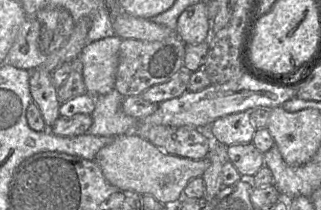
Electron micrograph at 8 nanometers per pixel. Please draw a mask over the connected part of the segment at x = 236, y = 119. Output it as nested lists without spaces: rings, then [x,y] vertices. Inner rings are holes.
[[[239,112],[216,119],[209,127],[209,136],[213,142],[230,146],[252,143],[255,131],[249,113]]]

